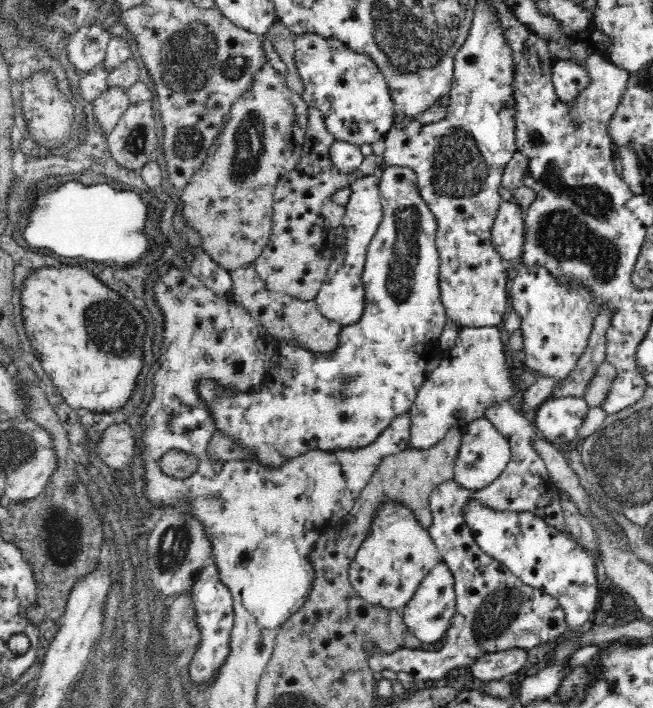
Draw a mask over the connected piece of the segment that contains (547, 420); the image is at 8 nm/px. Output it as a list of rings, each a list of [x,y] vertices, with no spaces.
[[[574,397],[550,398],[531,414],[541,438],[558,446],[579,435],[586,415],[586,404]]]

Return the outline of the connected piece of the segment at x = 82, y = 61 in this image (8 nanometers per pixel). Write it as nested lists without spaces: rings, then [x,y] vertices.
[[[99,22],[82,24],[66,43],[69,60],[80,71],[90,70],[105,60],[111,37],[109,28]]]

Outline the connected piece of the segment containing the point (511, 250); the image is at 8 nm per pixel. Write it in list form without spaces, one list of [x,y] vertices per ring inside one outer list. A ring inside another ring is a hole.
[[[503,200],[492,230],[495,249],[508,261],[520,259],[528,238],[524,206],[519,202]]]

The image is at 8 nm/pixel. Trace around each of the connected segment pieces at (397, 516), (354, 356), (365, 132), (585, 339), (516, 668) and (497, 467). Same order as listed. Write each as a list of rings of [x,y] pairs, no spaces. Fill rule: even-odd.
[[[388,503],[373,522],[373,533],[356,553],[349,570],[350,579],[364,601],[386,609],[402,610],[440,556],[431,535],[412,517],[410,509]]]
[[[387,167],[382,174],[382,178],[380,178],[379,191],[381,192],[381,203],[383,206],[383,219],[377,228],[377,234],[368,248],[363,272],[367,309],[364,311],[359,323],[343,327],[339,348],[329,355],[313,355],[308,353],[308,351],[298,349],[298,347],[294,348],[294,345],[281,344],[280,350],[272,356],[272,366],[270,366],[269,373],[264,382],[258,387],[251,387],[247,391],[234,389],[227,382],[222,382],[219,378],[214,378],[211,375],[200,376],[194,384],[196,397],[200,399],[200,404],[204,405],[206,413],[210,417],[210,423],[214,425],[215,432],[230,438],[236,446],[242,448],[242,451],[248,452],[252,462],[264,467],[264,469],[281,469],[294,457],[302,457],[303,454],[312,451],[332,452],[335,450],[359,449],[372,444],[391,425],[391,422],[396,417],[402,416],[410,410],[418,390],[426,381],[426,368],[429,367],[428,362],[436,356],[434,352],[438,348],[438,338],[442,336],[442,332],[448,326],[448,322],[451,322],[449,314],[447,314],[447,307],[441,298],[443,292],[440,288],[441,256],[440,247],[438,247],[438,219],[421,195],[417,175],[411,169],[404,167]]]
[[[315,32],[295,36],[294,58],[305,86],[301,98],[307,105],[324,111],[328,130],[337,140],[361,146],[385,137],[393,126],[396,104],[386,75],[375,58],[354,50],[335,36]]]
[[[521,262],[517,267],[518,272],[512,280],[512,308],[523,316],[521,327],[524,333],[525,363],[528,368],[537,369],[539,375],[566,379],[576,370],[576,365],[586,352],[599,313],[596,295],[591,286],[583,282],[582,276],[570,276],[568,280],[563,280],[539,262]]]
[[[522,648],[486,654],[478,663],[471,666],[474,677],[482,681],[502,679],[503,676],[520,672],[528,660],[528,651]]]
[[[488,418],[475,420],[463,431],[463,441],[453,466],[452,479],[462,488],[478,490],[490,484],[506,468],[512,456],[511,446],[508,439],[500,434],[496,425]]]

